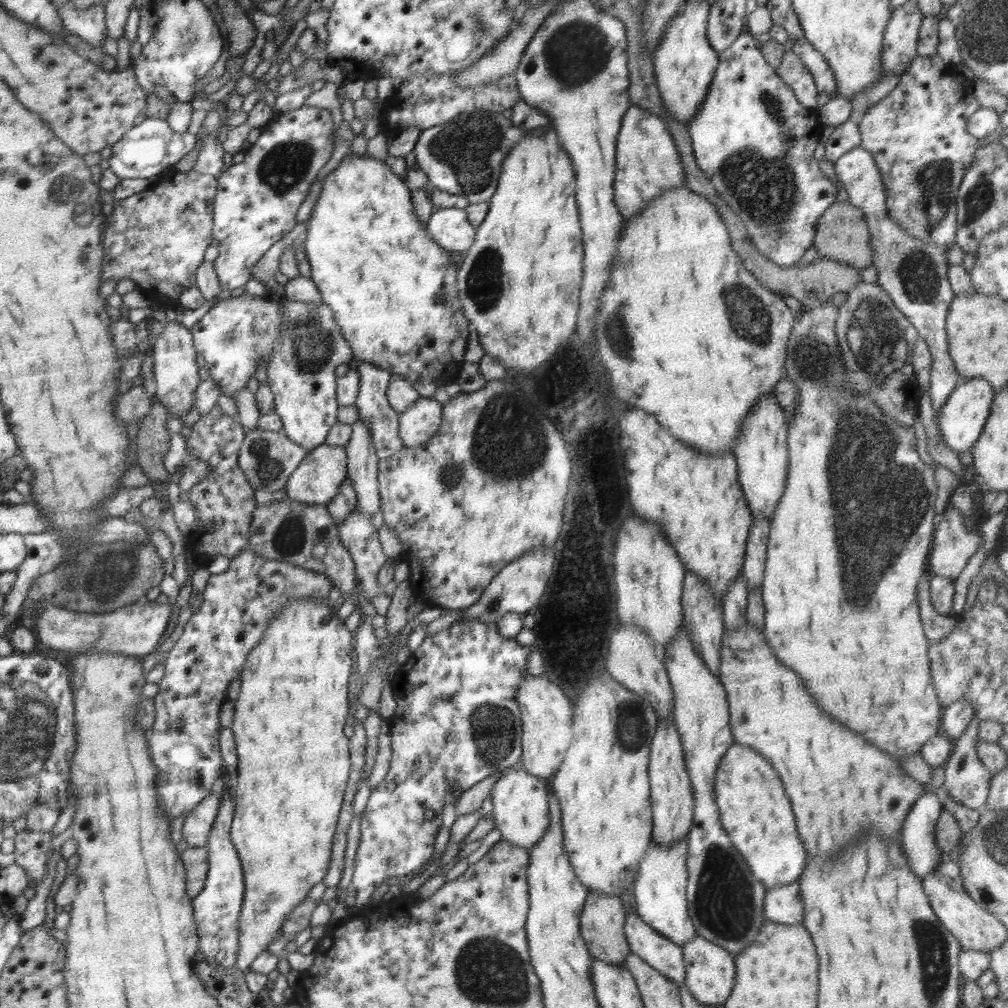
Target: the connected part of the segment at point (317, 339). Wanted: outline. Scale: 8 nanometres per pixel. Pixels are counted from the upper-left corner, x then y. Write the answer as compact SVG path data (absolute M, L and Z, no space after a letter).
M288 298L282 299L284 315L280 323L280 337L274 343L272 355L267 364L267 385L274 396L274 412L280 416L283 423L282 432L295 444L311 451L325 443L330 428L337 422L338 405L336 382L338 378L334 370L340 364L348 364L352 358L352 347L342 337L340 327L334 321L332 309L326 303L308 303Z

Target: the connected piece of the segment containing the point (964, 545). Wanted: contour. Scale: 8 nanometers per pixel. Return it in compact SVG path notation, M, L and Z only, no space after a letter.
M946 502L942 520L935 526L928 567L931 574L957 579L970 557L982 545L979 532L970 532L963 525L959 510Z

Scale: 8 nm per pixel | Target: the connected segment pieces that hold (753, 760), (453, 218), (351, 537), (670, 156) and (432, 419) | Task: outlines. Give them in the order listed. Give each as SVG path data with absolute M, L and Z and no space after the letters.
M736 742L720 759L714 777L714 802L720 822L766 891L796 883L807 861L806 848L796 828L796 816L780 780L768 759L752 747Z
M441 208L427 222L430 236L448 251L466 251L474 242L476 228L470 224L463 208Z
M356 508L338 523L339 542L351 554L355 564L359 590L368 598L374 598L382 593L378 585L378 571L386 563L386 556L382 552L377 529L372 523L373 515L356 511Z
M630 105L620 125L616 141L616 172L613 201L622 218L642 211L653 198L672 187L686 186L684 166L665 122L646 109Z
M420 397L399 414L398 435L405 447L414 448L430 441L442 421L441 402Z

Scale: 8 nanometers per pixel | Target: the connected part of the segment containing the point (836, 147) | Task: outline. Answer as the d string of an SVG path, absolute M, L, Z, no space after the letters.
M848 119L827 134L824 159L833 163L846 152L858 147L860 143L861 134L858 123Z

